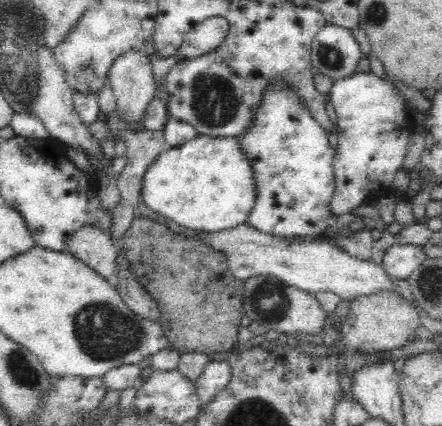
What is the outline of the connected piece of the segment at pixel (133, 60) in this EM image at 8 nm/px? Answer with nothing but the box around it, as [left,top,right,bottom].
[108,49,157,125]

